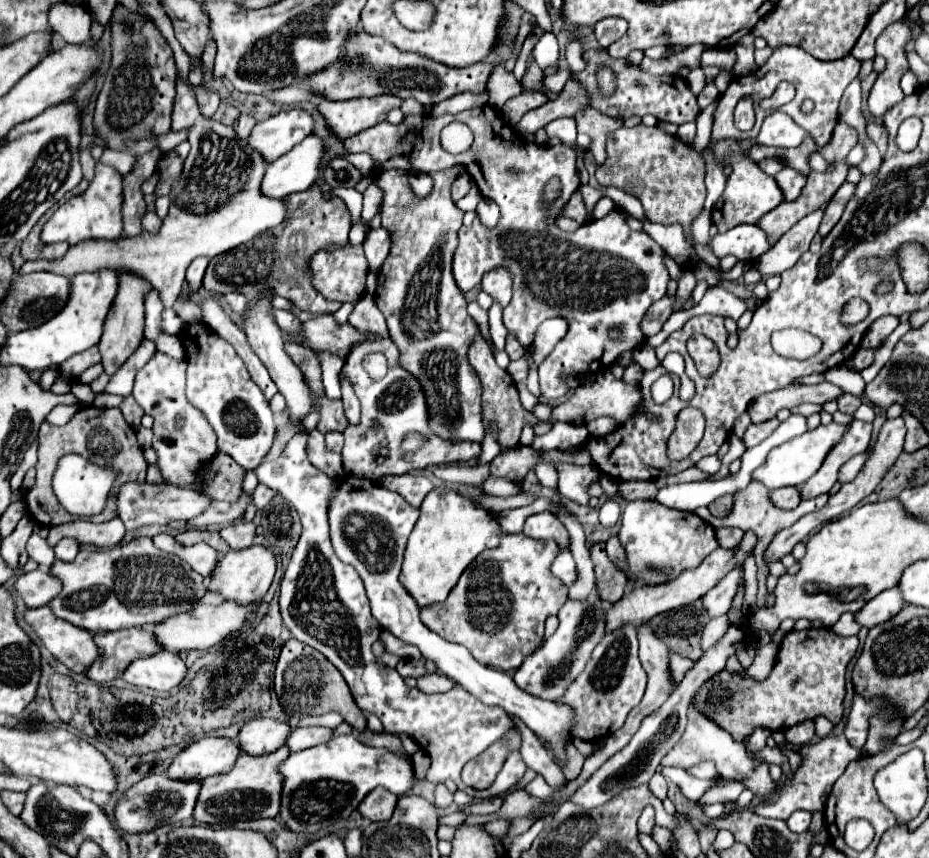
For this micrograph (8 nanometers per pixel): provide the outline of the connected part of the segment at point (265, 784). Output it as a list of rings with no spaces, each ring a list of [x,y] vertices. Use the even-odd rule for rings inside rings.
[[[281,746],[273,754],[265,756],[249,756],[239,754],[233,770],[229,774],[217,774],[213,778],[205,778],[201,782],[201,792],[197,798],[197,806],[193,812],[195,822],[211,824],[211,826],[233,826],[245,820],[257,818],[275,818],[279,814],[281,802],[281,784],[283,778],[277,766],[289,756],[289,748]]]

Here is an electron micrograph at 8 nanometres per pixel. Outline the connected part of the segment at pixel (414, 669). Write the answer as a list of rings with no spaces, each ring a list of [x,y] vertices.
[[[421,656],[421,658],[415,658],[415,660],[399,660],[399,664],[395,666],[395,670],[397,670],[403,678],[411,676],[411,678],[407,678],[405,682],[409,684],[410,688],[413,688],[417,685],[417,681],[414,678],[421,678],[421,676],[427,674],[425,662],[427,662],[427,660],[425,660],[423,656]]]

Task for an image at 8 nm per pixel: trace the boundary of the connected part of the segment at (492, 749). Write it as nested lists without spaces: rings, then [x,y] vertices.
[[[513,728],[509,730],[509,734],[505,734],[505,738],[501,738],[501,742],[495,742],[483,754],[479,754],[477,758],[473,758],[469,764],[463,766],[461,772],[463,782],[477,790],[487,788],[499,774],[501,766],[505,764],[505,758],[519,748],[521,748],[521,732]]]

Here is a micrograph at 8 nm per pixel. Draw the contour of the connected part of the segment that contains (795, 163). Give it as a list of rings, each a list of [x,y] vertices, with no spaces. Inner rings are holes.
[[[783,46],[783,48],[775,50],[773,56],[767,60],[767,64],[761,66],[755,74],[749,74],[749,76],[735,76],[735,78],[731,80],[729,88],[727,88],[727,90],[723,92],[723,96],[719,98],[719,106],[717,106],[717,110],[715,110],[715,122],[713,122],[713,136],[711,136],[711,140],[721,140],[721,138],[739,138],[739,140],[743,140],[743,138],[757,138],[757,134],[759,134],[759,130],[761,130],[761,124],[763,124],[763,118],[765,118],[765,110],[761,110],[759,102],[761,102],[763,98],[769,98],[769,96],[775,92],[775,88],[777,88],[779,82],[787,80],[787,82],[791,82],[791,84],[795,86],[797,94],[795,94],[795,98],[791,100],[791,104],[785,104],[785,106],[781,106],[779,110],[785,112],[785,114],[789,114],[789,116],[807,132],[807,138],[801,142],[801,146],[789,148],[789,150],[785,150],[785,148],[771,148],[771,146],[763,146],[763,144],[753,144],[749,156],[751,156],[755,162],[760,162],[763,158],[775,156],[775,158],[785,160],[787,166],[793,168],[793,170],[797,170],[799,174],[809,176],[809,174],[813,172],[811,166],[809,166],[809,156],[811,156],[813,152],[819,152],[823,146],[829,144],[829,138],[833,136],[833,126],[837,124],[839,119],[838,108],[840,99],[845,88],[858,76],[860,67],[861,62],[857,60],[855,56],[851,56],[851,54],[847,54],[845,58],[833,60],[833,62],[821,62],[821,60],[809,56],[809,54],[807,54],[805,50],[801,50],[801,48]],[[745,96],[749,96],[749,98],[755,102],[755,114],[757,114],[755,128],[749,130],[749,132],[741,132],[741,130],[737,130],[735,124],[733,124],[733,110],[735,110],[737,102],[739,102],[741,98],[745,98]],[[803,100],[813,100],[813,102],[815,102],[813,112],[809,112],[809,114],[801,112]]]

